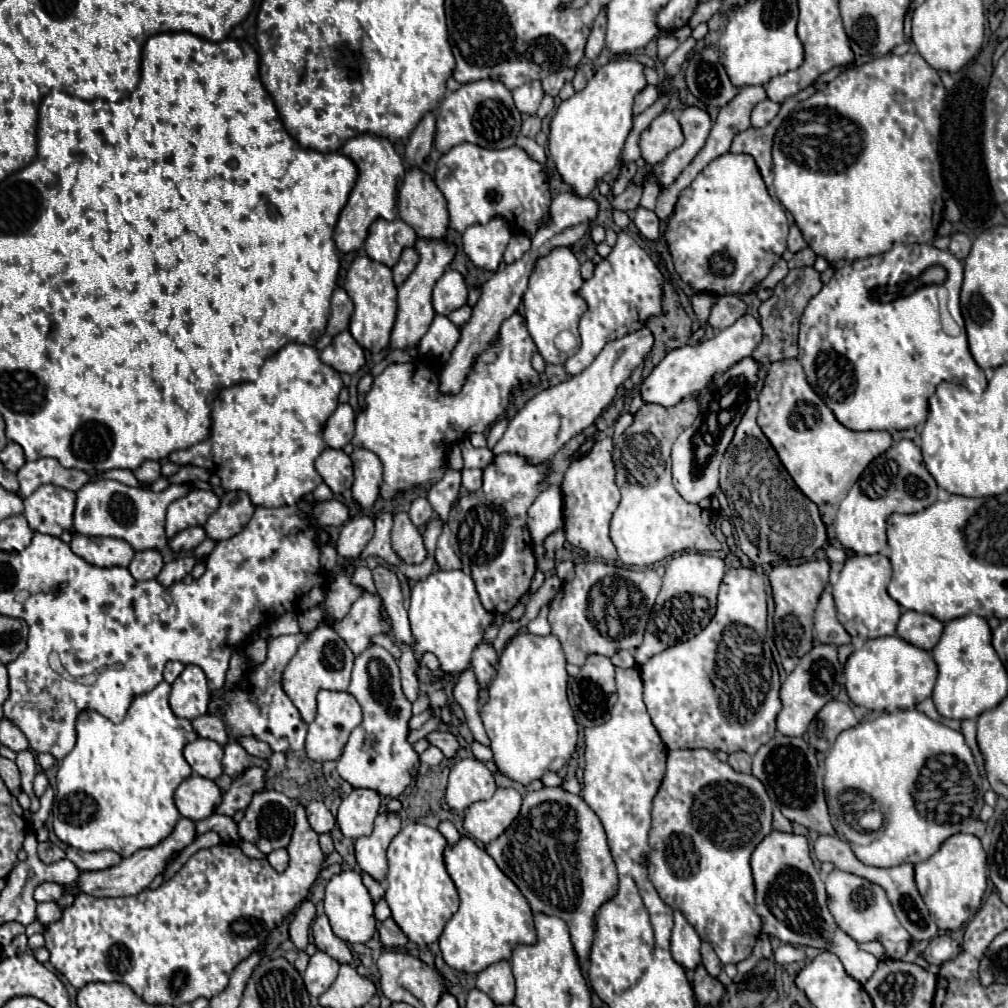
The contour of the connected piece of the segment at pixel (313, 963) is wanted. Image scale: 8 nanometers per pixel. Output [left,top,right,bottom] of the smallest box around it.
[304,951,340,999]

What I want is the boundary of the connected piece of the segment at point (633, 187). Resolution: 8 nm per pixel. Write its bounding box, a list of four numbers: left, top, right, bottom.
[612,183,642,211]

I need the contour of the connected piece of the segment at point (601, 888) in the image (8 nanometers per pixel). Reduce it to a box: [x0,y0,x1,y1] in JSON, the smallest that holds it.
[484,787,618,965]

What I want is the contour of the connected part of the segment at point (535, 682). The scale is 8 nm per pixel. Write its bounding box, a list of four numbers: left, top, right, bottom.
[480,633,578,787]

